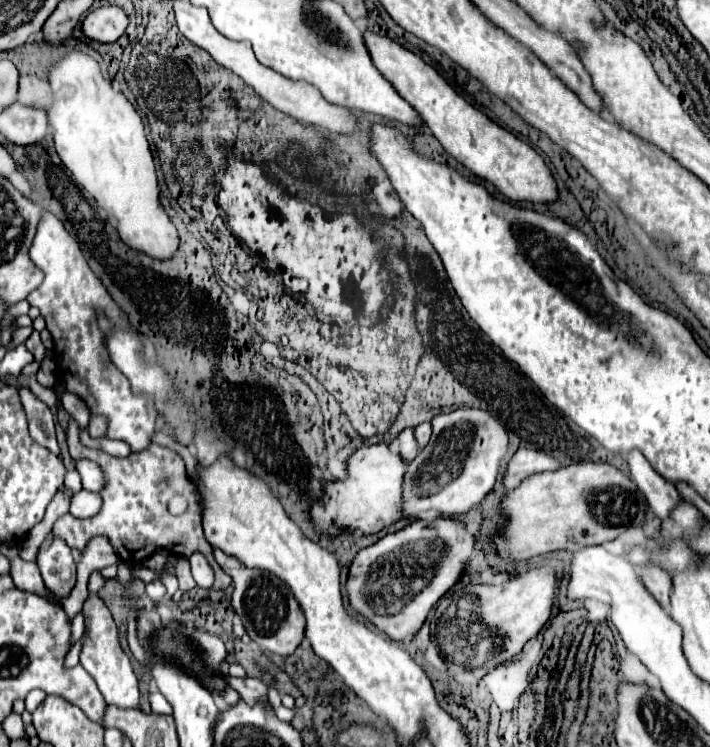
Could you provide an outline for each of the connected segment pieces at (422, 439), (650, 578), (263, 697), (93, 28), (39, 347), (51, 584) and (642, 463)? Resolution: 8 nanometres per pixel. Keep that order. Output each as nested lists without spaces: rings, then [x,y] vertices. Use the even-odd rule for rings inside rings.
[[[423,422],[417,426],[415,430],[415,436],[417,436],[417,442],[421,448],[425,448],[425,444],[429,442],[429,436],[431,436],[431,422]]]
[[[655,564],[641,566],[643,570],[643,584],[653,592],[653,596],[661,602],[663,608],[669,606],[669,592],[671,592],[671,576]]]
[[[229,676],[229,684],[231,684],[231,688],[235,688],[241,694],[241,698],[249,706],[253,706],[257,702],[267,704],[267,686],[259,678],[251,678],[251,676],[247,676],[247,678],[231,678]]]
[[[101,6],[85,16],[83,34],[97,42],[119,40],[129,26],[129,18],[119,6]]]
[[[37,330],[27,338],[25,346],[27,346],[27,350],[35,356],[37,362],[43,362],[43,360],[45,360],[45,346],[41,344],[41,338],[39,338],[39,332],[37,332]]]
[[[53,536],[49,548],[39,552],[37,566],[45,586],[53,594],[67,598],[75,586],[75,562],[69,546],[61,538]]]
[[[629,450],[625,454],[625,460],[629,464],[629,476],[639,486],[639,490],[645,494],[651,510],[659,518],[667,518],[669,512],[679,504],[681,496],[675,490],[671,482],[667,482],[663,476],[659,476],[651,464],[645,460],[645,456],[637,450]]]

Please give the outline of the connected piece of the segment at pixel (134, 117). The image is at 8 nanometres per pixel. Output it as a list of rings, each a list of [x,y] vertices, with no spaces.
[[[67,50],[61,60],[51,64],[47,78],[53,92],[49,126],[55,134],[55,150],[61,162],[73,172],[77,182],[117,220],[117,230],[125,244],[157,260],[167,260],[169,256],[173,256],[179,244],[177,228],[159,204],[159,184],[155,176],[153,156],[145,138],[143,120],[133,104],[113,90],[111,78],[107,76],[107,72],[103,72],[99,60],[83,50]]]

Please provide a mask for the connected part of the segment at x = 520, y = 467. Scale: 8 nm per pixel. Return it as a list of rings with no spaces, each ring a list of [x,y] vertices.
[[[519,448],[507,466],[505,486],[517,488],[517,484],[521,484],[521,480],[525,480],[537,472],[555,472],[559,466],[561,464],[555,458],[551,458],[549,454]]]

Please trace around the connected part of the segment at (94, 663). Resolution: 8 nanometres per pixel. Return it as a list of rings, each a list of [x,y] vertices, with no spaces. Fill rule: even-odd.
[[[89,596],[83,606],[83,614],[87,620],[87,638],[85,638],[85,644],[81,650],[81,666],[93,676],[93,680],[97,682],[107,704],[113,704],[123,710],[139,708],[139,698],[141,698],[139,680],[133,674],[127,654],[119,646],[119,638],[117,638],[119,632],[117,632],[113,618],[111,618],[111,612],[99,600],[99,596]]]

